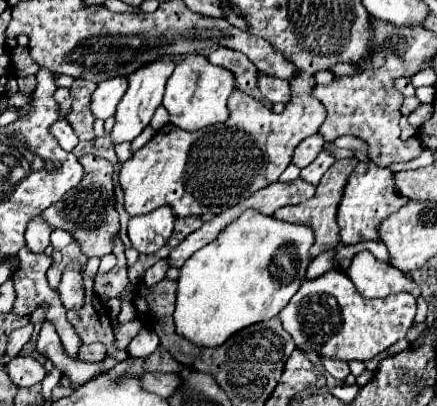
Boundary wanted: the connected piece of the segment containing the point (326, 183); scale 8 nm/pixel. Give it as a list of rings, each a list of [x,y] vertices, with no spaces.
[[[354,157],[336,161],[336,163],[332,165],[332,169],[328,169],[328,171],[324,173],[324,177],[320,179],[320,183],[318,183],[318,187],[316,187],[316,195],[314,195],[312,199],[300,203],[300,205],[294,205],[294,207],[288,205],[288,207],[278,209],[278,211],[274,213],[274,217],[280,219],[280,221],[298,223],[298,225],[308,225],[308,227],[314,231],[314,239],[316,239],[316,241],[314,241],[314,245],[310,247],[310,259],[318,257],[318,255],[324,253],[324,251],[336,249],[338,243],[340,243],[340,233],[338,233],[340,229],[338,229],[338,225],[336,225],[336,209],[338,209],[340,197],[342,197],[342,193],[344,193],[344,181],[350,177],[350,173],[352,173],[352,169],[354,169],[356,165],[358,165],[358,159],[354,159]]]

